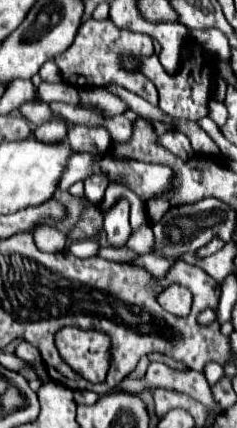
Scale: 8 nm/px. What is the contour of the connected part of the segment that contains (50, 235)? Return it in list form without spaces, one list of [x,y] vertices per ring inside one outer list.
[[[37,224],[37,228],[33,228],[31,232],[33,232],[35,244],[41,248],[41,252],[63,252],[65,250],[67,236],[59,228],[47,226],[47,224]]]

